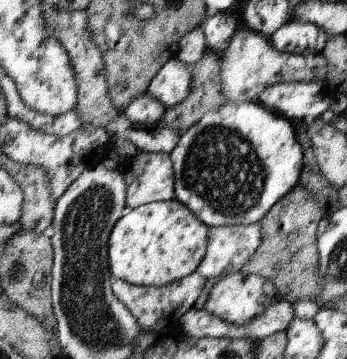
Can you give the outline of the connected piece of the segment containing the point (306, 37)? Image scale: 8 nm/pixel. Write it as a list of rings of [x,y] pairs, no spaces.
[[[291,21],[282,25],[270,35],[270,42],[276,50],[295,55],[321,53],[327,45],[329,34],[313,23]]]

